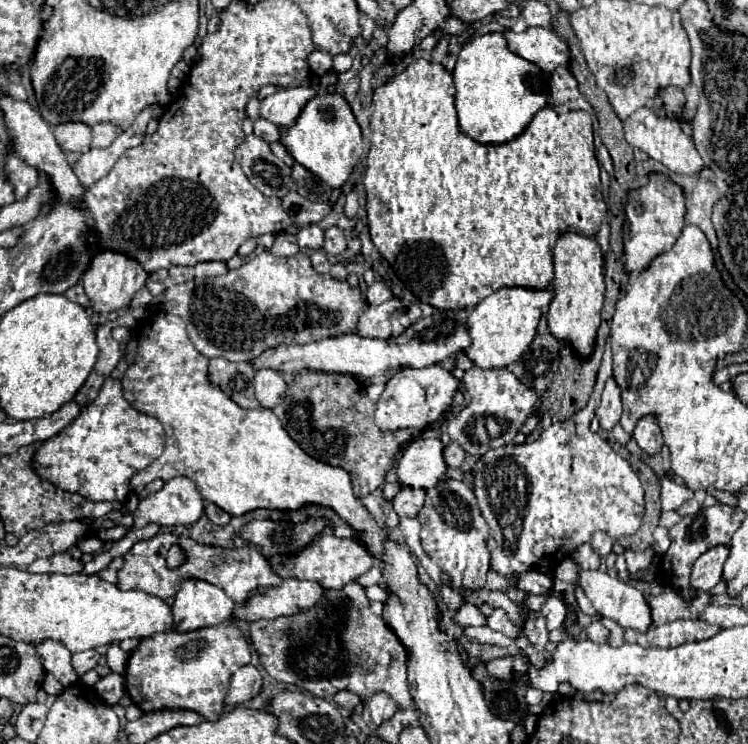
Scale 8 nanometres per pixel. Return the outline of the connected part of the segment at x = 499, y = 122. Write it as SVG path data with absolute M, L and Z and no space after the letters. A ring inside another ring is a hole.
M483 34L467 42L457 58L457 64L453 68L453 82L455 82L455 108L457 108L457 118L459 118L459 128L463 134L469 138L481 142L481 144L501 144L517 138L531 118L547 106L547 92L549 92L549 82L545 74L531 62L523 60L521 56L509 52L507 42L503 34Z

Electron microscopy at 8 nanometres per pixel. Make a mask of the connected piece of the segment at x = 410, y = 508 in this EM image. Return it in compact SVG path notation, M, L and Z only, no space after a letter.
M403 486L401 492L393 498L393 510L399 516L417 516L425 500L425 490Z

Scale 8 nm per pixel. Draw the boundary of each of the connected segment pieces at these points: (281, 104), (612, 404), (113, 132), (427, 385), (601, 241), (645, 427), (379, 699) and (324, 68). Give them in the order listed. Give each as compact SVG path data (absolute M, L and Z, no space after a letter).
M295 86L279 90L261 100L259 116L273 122L275 126L291 126L303 106L315 96L317 92L311 86Z
M609 378L605 382L605 390L603 390L603 396L601 396L601 404L599 408L595 410L595 416L601 424L603 430L611 430L619 418L621 418L621 392L619 392L619 386L615 384L613 378Z
M101 122L101 124L93 126L91 132L93 132L93 134L91 134L91 138L93 138L91 146L93 146L93 148L105 148L105 146L109 146L109 144L117 138L117 134L119 134L121 130L115 128L113 124L105 124L105 122Z
M433 364L421 370L403 368L387 384L375 410L375 422L381 430L417 428L423 430L427 424L435 422L443 412L449 410L455 392L459 390L459 380L445 368Z
M603 223L595 236L595 240L599 244L601 251L603 253L607 253L609 249L609 237L610 237L609 225L607 223Z
M645 416L637 422L635 430L633 430L633 438L637 440L637 446L647 454L647 456L655 456L661 452L663 448L663 438L661 438L661 430L655 422L653 416Z
M379 692L379 694L371 696L367 700L367 708L371 712L373 722L385 722L385 718L391 718L395 714L395 710L397 710L395 702L385 692Z
M321 50L311 52L311 56L307 58L307 64L309 64L309 70L317 76L331 72L331 56L327 52L321 52Z

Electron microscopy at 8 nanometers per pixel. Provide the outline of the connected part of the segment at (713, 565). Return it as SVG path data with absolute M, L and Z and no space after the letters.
M715 546L709 548L705 554L701 554L691 570L691 586L695 590L711 590L721 580L723 564L729 556L727 546Z

